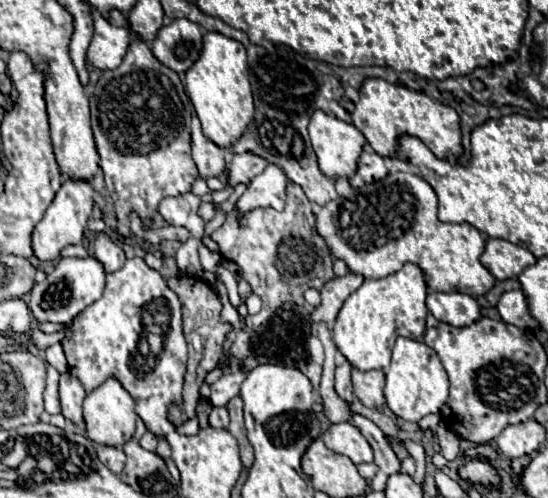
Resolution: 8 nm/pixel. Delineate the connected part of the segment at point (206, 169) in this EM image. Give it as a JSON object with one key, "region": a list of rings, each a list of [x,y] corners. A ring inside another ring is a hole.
{"region":[[[195,116],[191,122],[191,156],[193,156],[193,162],[197,164],[199,174],[203,178],[223,174],[225,172],[225,156],[223,154],[225,154],[223,148],[219,148],[211,140],[207,140],[207,136],[203,136],[199,118]]]}

